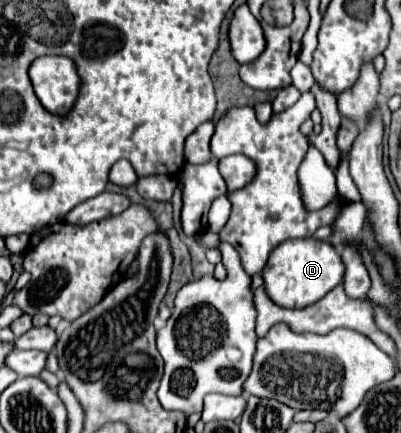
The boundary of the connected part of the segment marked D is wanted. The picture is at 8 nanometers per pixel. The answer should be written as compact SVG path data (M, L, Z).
M290 239L278 245L278 249L272 251L266 269L262 269L264 287L268 297L286 309L302 309L316 301L320 301L330 289L342 283L346 267L342 265L342 257L338 249L320 239Z

